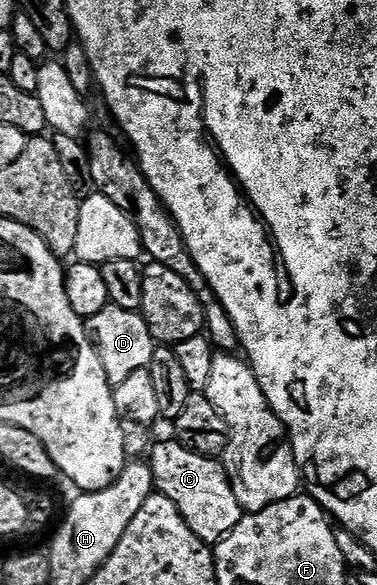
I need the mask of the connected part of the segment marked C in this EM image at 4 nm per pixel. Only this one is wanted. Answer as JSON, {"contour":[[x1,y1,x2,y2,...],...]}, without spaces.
{"contour":[[179,440,171,441,157,441,150,451,155,489,174,500,178,512,182,512,194,536,209,544,220,542,227,534,234,532,234,528,238,528,246,513,238,504,238,496,234,496,227,469,217,459,194,452]]}

